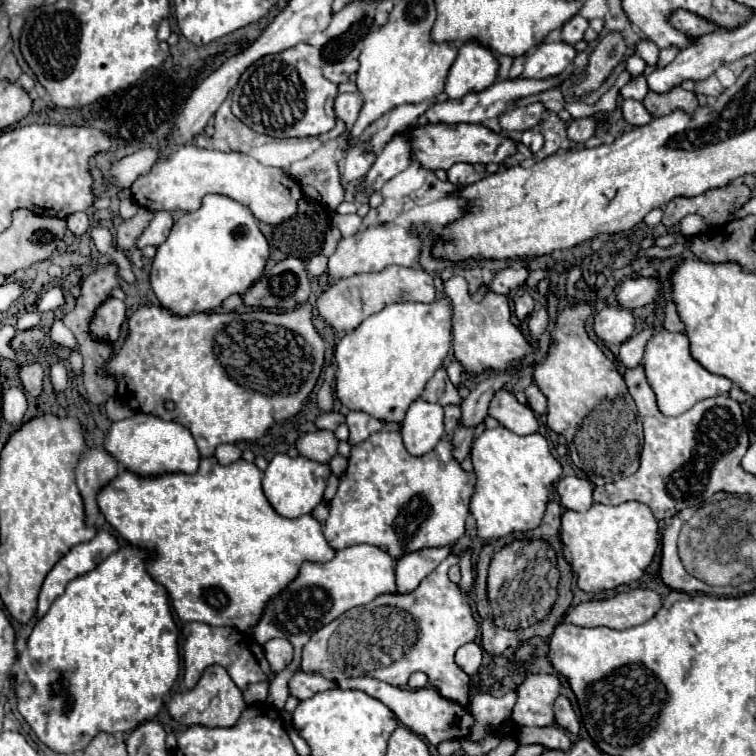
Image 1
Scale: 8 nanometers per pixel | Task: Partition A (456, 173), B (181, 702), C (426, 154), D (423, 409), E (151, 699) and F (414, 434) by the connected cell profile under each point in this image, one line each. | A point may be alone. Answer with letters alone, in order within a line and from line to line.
A
B
C
D F
E

